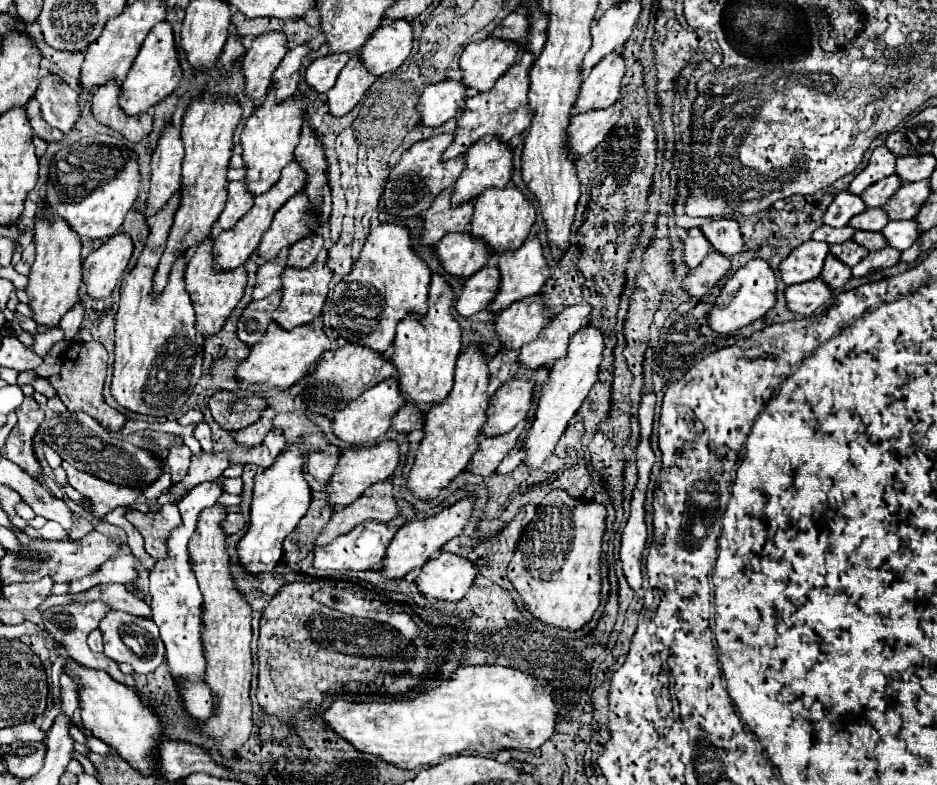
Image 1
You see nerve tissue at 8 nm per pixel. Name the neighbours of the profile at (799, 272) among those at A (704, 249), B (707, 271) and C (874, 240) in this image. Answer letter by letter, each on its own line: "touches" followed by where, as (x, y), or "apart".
A: apart
B: apart
C: apart

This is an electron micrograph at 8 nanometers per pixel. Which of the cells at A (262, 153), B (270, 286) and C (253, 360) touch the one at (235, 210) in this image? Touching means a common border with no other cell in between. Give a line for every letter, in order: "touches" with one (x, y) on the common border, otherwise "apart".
A: touches (246, 188)
B: apart
C: apart

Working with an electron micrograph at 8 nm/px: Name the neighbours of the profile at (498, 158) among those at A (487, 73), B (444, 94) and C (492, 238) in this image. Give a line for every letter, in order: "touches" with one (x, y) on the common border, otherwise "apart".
A: apart
B: apart
C: touches (490, 187)

